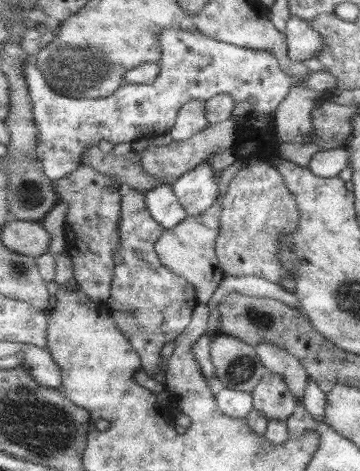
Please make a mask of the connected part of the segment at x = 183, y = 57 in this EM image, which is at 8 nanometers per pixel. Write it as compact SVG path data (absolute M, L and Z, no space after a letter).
M173 27L166 28L159 33L159 46L161 46L161 61L157 80L151 84L127 84L123 85L107 98L100 99L72 99L68 96L58 95L52 91L43 80L41 71L35 66L35 59L27 59L23 74L28 84L29 96L32 100L34 123L38 129L39 138L37 145L37 158L45 170L49 179L57 180L65 175L77 171L83 165L86 152L89 147L98 145L100 141L107 141L114 146L120 143L135 142L141 138L155 139L159 135L167 134L175 124L179 110L185 103L193 100L203 100L211 97L228 94L237 106L243 101L252 100L253 107L246 115L247 119L243 125L239 125L239 142L233 146L236 160L242 160L243 168L233 176L229 182L225 195L221 197L221 209L219 217L219 234L215 242L215 253L217 255L217 267L223 276L227 277L263 277L275 285L286 285L290 283L291 275L295 272L293 262L289 262L289 268L283 266L281 260L281 237L289 237L293 231L298 229L298 218L300 217L297 200L293 192L285 186L283 175L273 166L270 158L279 142L275 139L274 120L275 111L281 101L288 95L293 84L305 84L306 87L319 92L331 92L336 88L336 80L333 75L325 71L313 71L311 75L303 80L293 80L285 72L281 71L279 61L273 53L263 50L250 50L237 47L231 43L223 43L203 35L196 31L183 31Z

